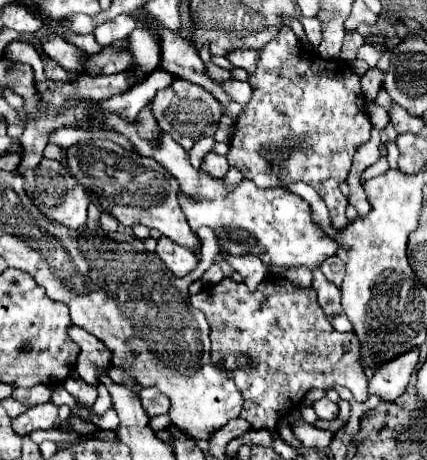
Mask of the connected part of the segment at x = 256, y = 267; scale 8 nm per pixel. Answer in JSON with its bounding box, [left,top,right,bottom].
[220,249,268,291]

